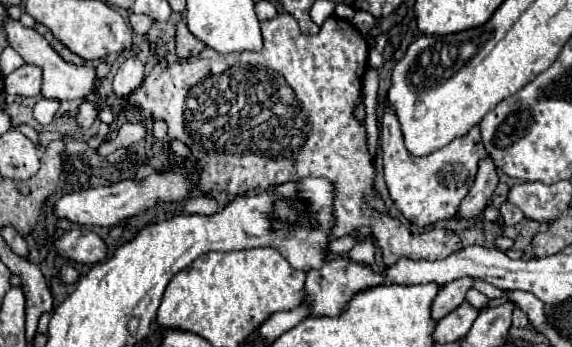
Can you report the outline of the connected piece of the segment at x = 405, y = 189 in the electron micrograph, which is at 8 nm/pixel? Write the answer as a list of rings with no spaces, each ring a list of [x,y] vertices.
[[[384,99],[380,146],[384,155],[384,179],[390,197],[400,209],[400,213],[420,229],[424,229],[424,225],[434,225],[458,217],[460,201],[468,195],[474,183],[478,161],[486,155],[486,149],[480,139],[480,127],[476,125],[472,127],[472,131],[462,137],[456,137],[446,147],[424,157],[414,157],[404,145],[400,121],[388,99]]]

